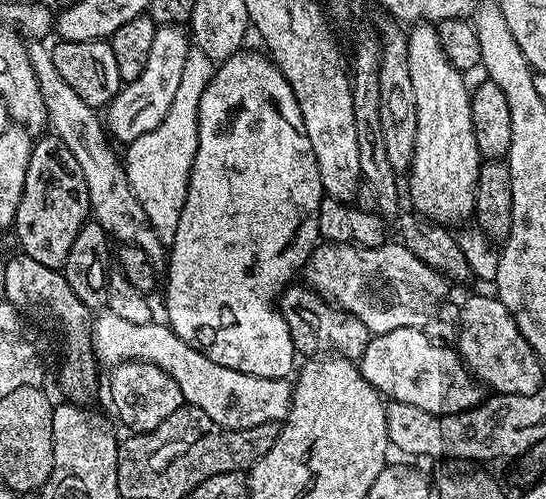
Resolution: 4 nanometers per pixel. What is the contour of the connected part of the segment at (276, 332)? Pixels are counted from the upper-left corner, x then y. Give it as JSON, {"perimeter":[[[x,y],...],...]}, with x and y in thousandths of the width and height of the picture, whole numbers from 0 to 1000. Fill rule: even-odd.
{"perimeter":[[[443,98],[421,118],[410,120],[392,140],[390,160],[372,178],[372,194],[364,202],[364,291],[357,307],[357,323],[346,357],[342,395],[335,411],[335,427],[328,435],[328,459],[321,459],[321,475],[306,503],[310,527],[310,569],[302,575],[302,631],[311,659],[342,691],[361,697],[394,731],[408,731],[416,739],[430,739],[438,747],[460,747],[467,756],[504,756],[529,760],[538,749],[537,719],[540,705],[533,667],[522,637],[509,615],[509,601],[522,577],[546,557],[575,495],[582,493],[588,461],[584,459],[584,427],[592,385],[588,349],[577,307],[570,299],[570,283],[562,275],[562,259],[555,251],[555,226],[540,202],[540,186],[533,170],[518,154],[498,116],[484,108],[469,110],[463,102]]]}

